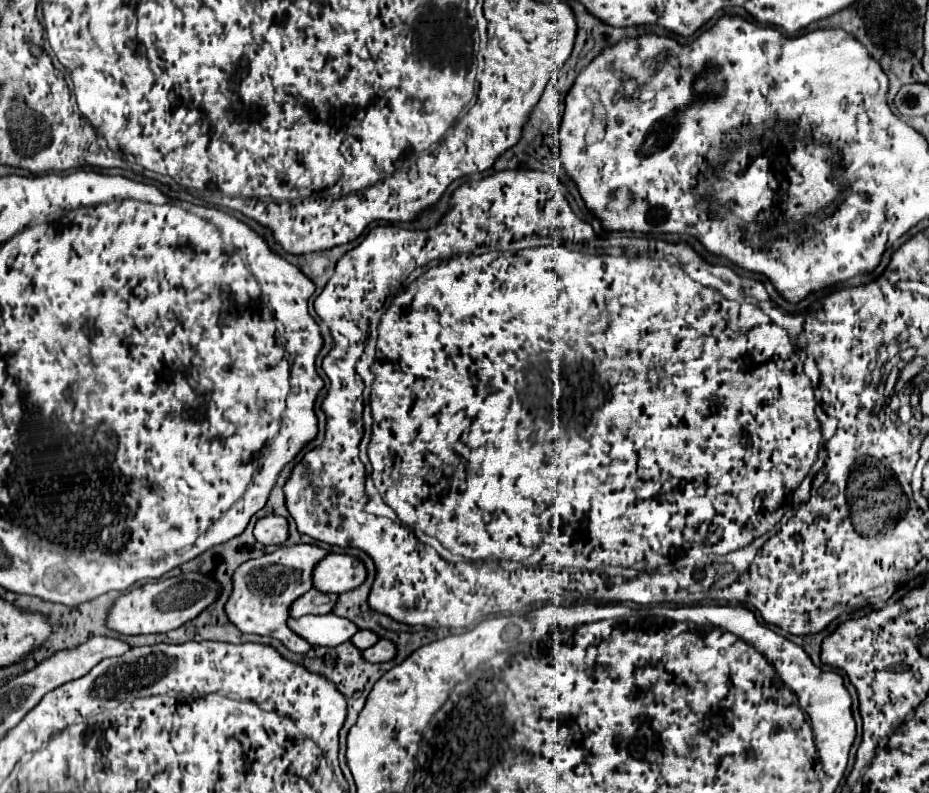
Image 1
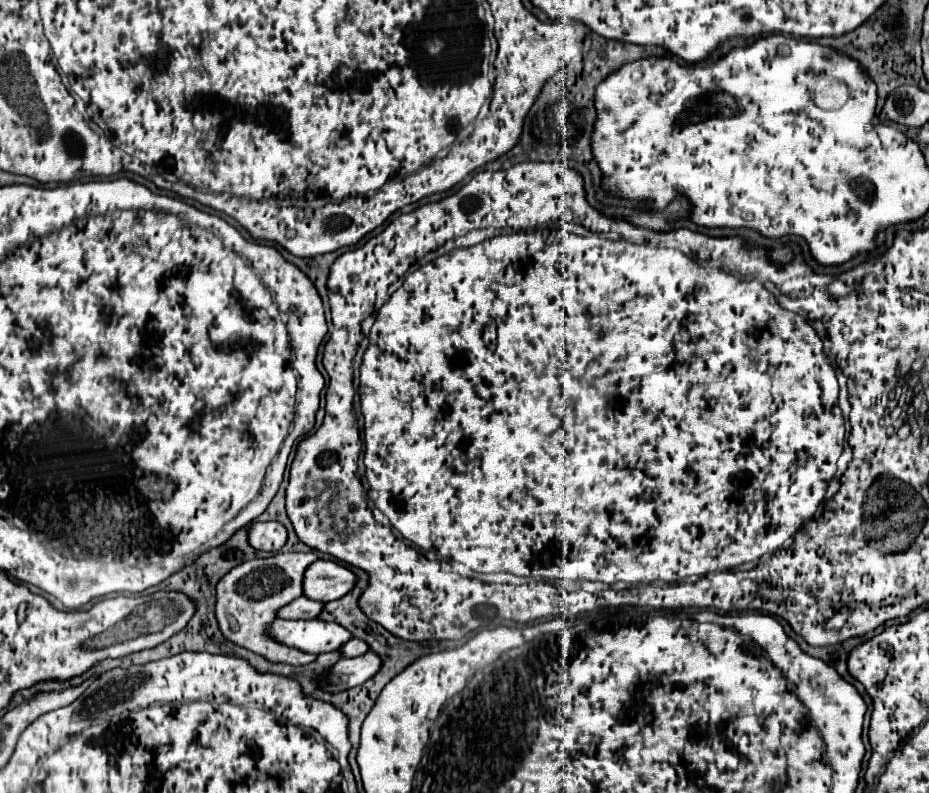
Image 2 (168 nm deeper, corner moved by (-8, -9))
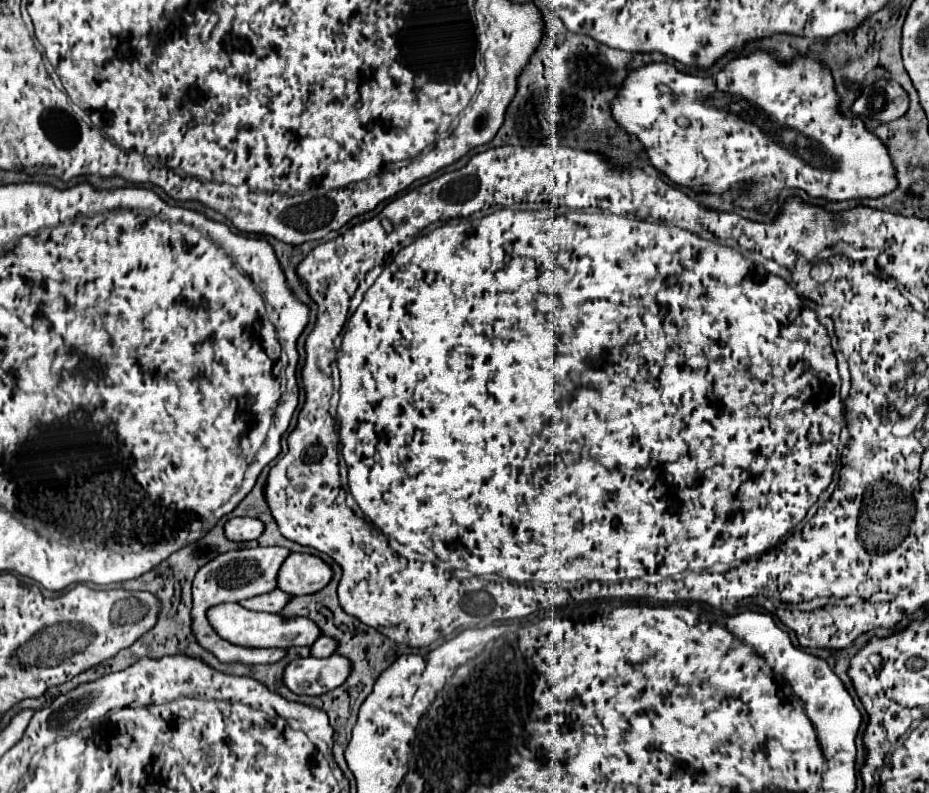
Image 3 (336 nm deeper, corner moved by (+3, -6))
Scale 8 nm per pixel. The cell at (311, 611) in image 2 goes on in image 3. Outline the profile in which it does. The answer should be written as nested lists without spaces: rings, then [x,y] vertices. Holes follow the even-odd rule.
[[[273,590],[267,596],[255,596],[249,600],[243,600],[241,606],[245,606],[247,610],[255,610],[255,612],[281,612],[287,604],[289,604],[291,596],[283,590]]]

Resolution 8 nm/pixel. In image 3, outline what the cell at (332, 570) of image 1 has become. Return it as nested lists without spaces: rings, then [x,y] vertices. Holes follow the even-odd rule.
[[[291,552],[281,572],[277,576],[277,584],[291,596],[313,594],[325,588],[333,578],[333,570],[319,556],[313,554],[297,554]]]

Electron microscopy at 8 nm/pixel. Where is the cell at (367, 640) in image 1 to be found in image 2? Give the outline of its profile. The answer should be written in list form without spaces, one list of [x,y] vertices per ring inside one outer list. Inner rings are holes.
[[[350,639],[348,643],[344,643],[344,647],[340,647],[340,655],[344,657],[358,657],[364,655],[368,651],[368,645],[362,643],[360,639]]]

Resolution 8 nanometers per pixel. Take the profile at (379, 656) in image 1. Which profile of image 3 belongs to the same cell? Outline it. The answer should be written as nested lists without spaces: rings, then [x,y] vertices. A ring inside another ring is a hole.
[[[333,654],[329,658],[297,658],[283,674],[285,686],[295,694],[319,696],[339,688],[351,674],[351,660]],[[307,684],[307,686],[305,686]]]

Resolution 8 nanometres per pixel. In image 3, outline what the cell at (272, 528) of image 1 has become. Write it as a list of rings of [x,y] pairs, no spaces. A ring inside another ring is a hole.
[[[229,518],[225,524],[225,536],[233,542],[247,542],[257,540],[265,530],[265,524],[259,518]]]

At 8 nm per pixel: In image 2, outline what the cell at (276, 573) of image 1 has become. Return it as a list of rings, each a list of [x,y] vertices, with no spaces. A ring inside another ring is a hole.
[[[276,553],[272,557],[256,557],[236,565],[228,575],[224,575],[216,585],[216,619],[222,635],[244,647],[252,653],[262,655],[272,663],[288,663],[288,665],[306,665],[316,659],[316,655],[290,649],[282,643],[272,641],[266,635],[266,625],[276,619],[276,611],[286,603],[294,601],[302,595],[302,579],[306,567],[316,561],[314,553]]]

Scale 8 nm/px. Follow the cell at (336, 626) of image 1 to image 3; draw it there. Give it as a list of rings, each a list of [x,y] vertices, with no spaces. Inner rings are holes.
[[[219,604],[209,610],[209,622],[219,632],[221,638],[239,644],[239,646],[253,646],[253,648],[291,648],[291,646],[311,646],[319,636],[321,630],[313,620],[307,618],[285,618],[281,614],[261,614],[243,608],[241,604]]]

